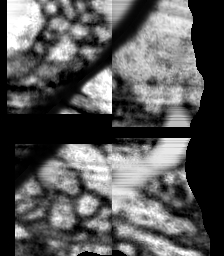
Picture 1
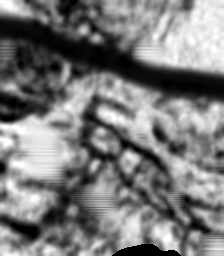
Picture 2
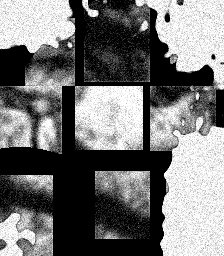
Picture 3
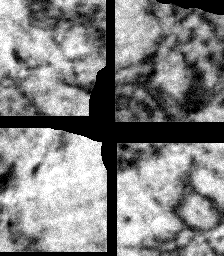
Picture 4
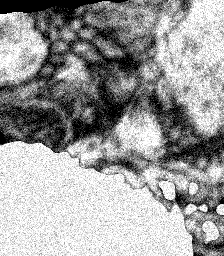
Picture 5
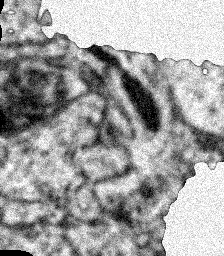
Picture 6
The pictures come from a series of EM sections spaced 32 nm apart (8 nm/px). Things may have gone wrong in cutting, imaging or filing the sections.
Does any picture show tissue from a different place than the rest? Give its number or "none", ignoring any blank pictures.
none

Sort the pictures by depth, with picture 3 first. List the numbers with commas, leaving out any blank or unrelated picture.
3, 1, 5, 2, 4, 6

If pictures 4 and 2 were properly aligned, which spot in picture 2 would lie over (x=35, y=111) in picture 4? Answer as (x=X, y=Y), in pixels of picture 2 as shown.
(x=179, y=194)

